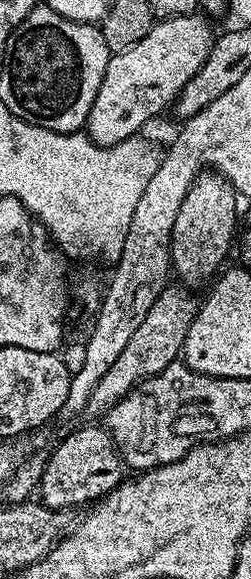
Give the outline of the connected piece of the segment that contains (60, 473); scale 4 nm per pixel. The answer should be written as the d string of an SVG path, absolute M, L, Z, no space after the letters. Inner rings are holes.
M105 427L78 428L70 432L54 448L54 453L42 464L40 481L41 503L59 510L74 510L77 504L93 505L122 483L124 465L122 457Z

